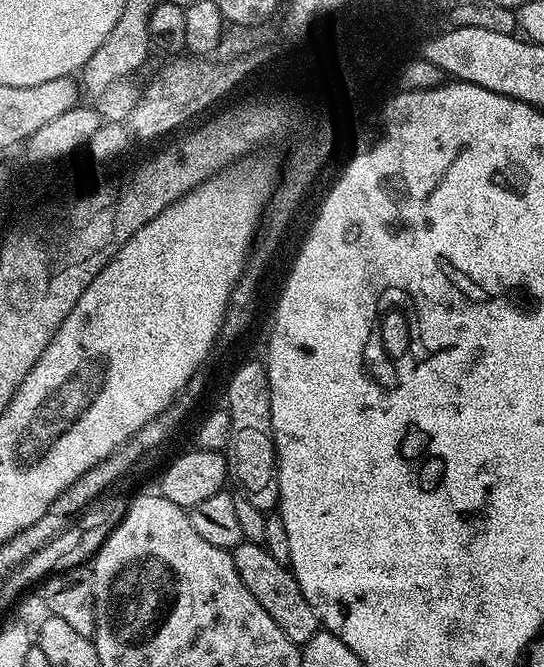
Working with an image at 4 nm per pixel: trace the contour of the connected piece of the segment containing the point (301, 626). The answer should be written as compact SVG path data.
M249 540L237 544L231 549L231 553L238 578L242 578L246 590L250 590L254 598L258 598L258 606L262 606L262 610L266 610L266 614L270 614L270 618L278 622L278 630L282 630L282 634L286 634L290 642L302 646L310 638L314 638L316 632L321 631L320 619L316 617L316 611L312 609L310 602L306 602L306 594L302 594L302 586L298 586L296 576L288 564L274 559L263 544Z

